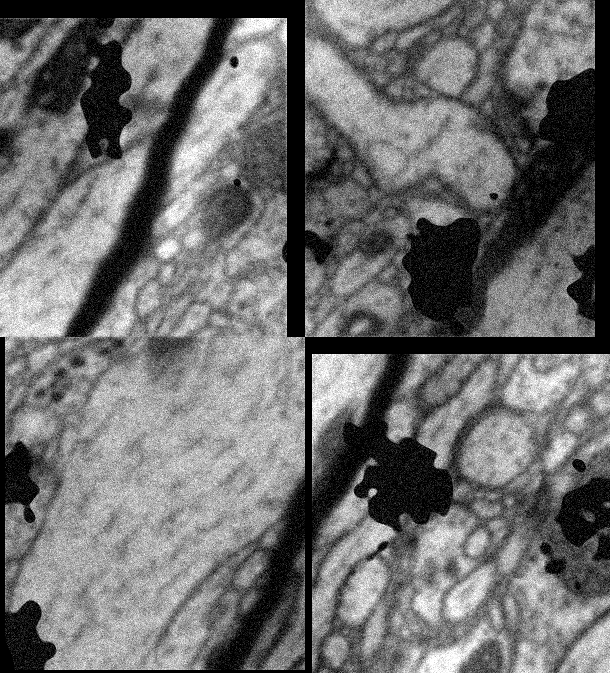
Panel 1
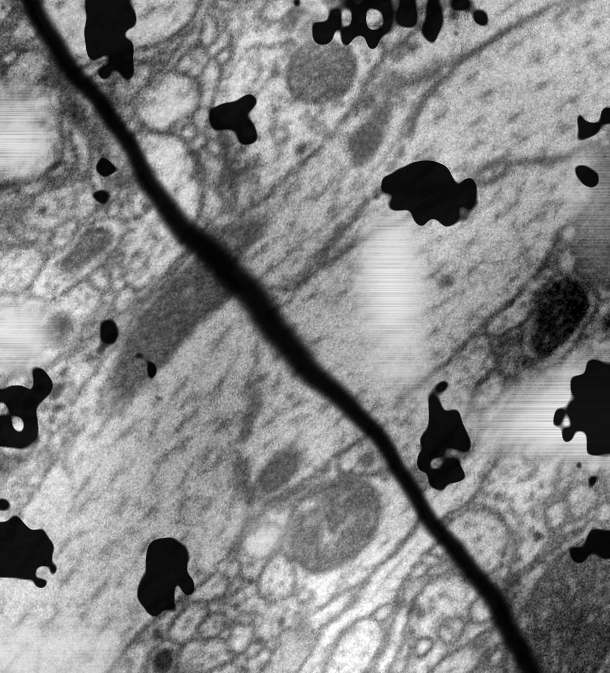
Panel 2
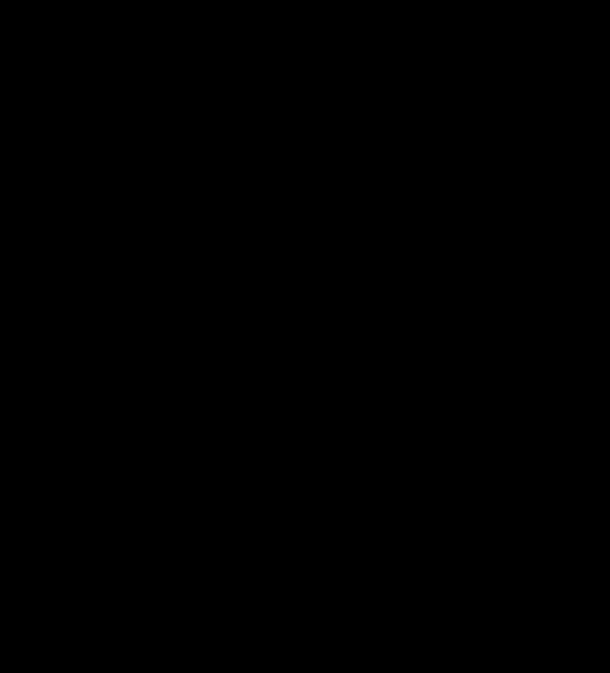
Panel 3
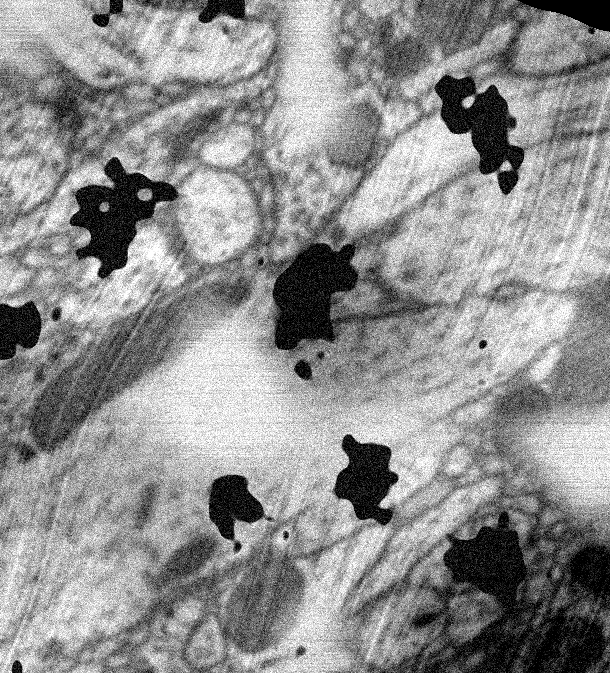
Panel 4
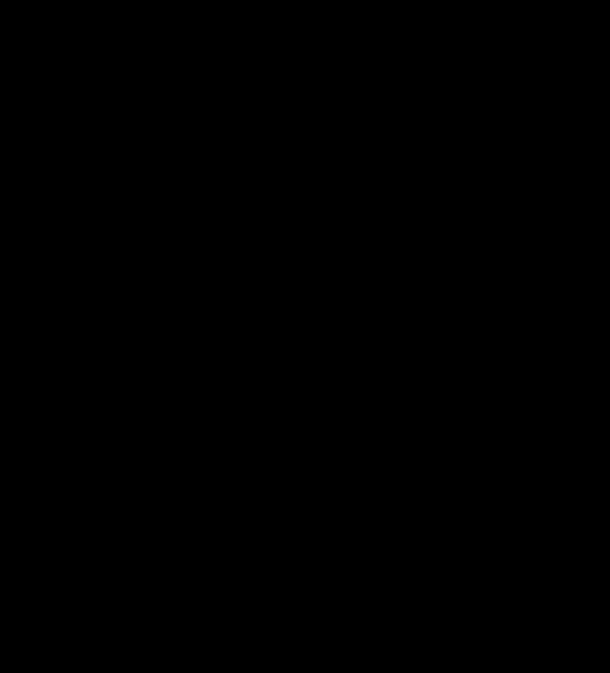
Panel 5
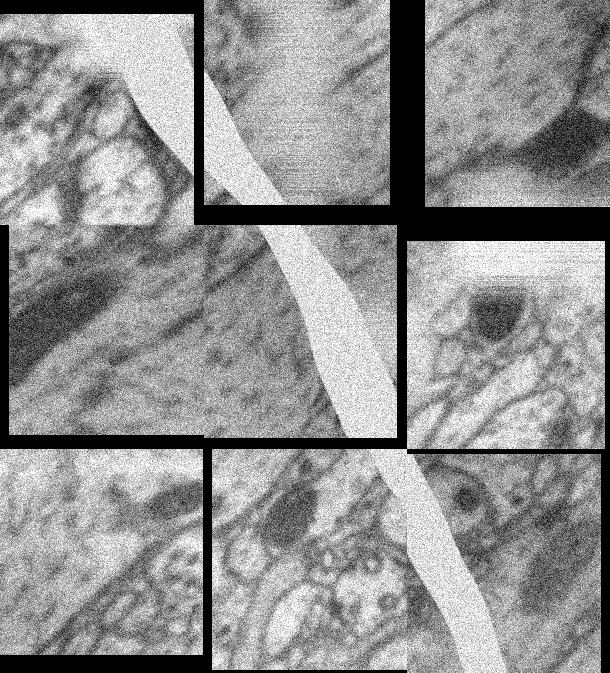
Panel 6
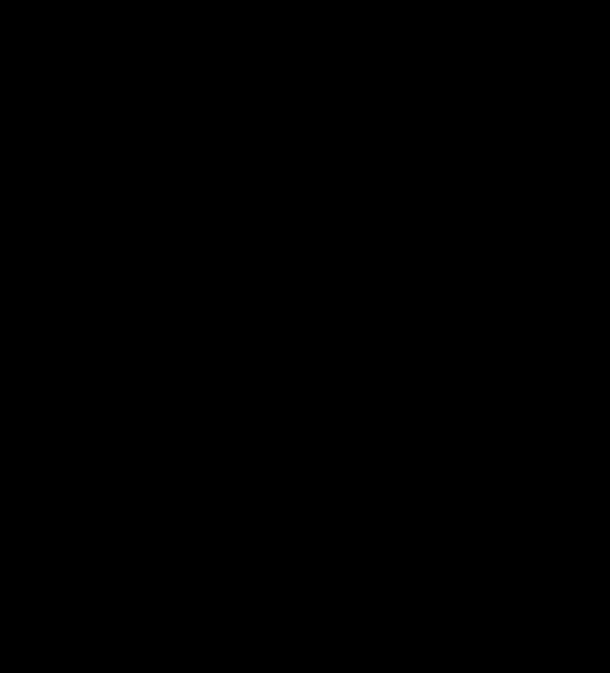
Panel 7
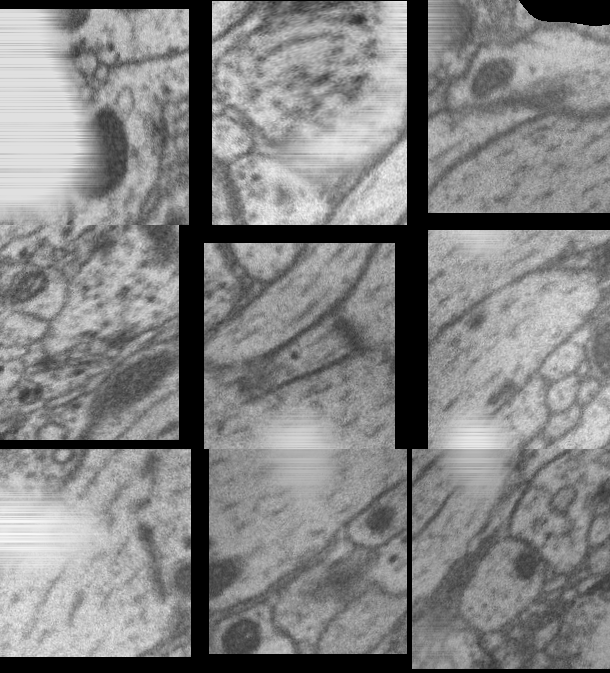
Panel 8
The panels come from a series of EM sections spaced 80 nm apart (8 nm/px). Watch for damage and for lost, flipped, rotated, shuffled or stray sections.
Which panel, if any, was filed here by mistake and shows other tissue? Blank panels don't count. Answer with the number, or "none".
none

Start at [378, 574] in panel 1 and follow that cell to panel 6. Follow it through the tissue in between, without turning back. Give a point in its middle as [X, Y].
[285, 623]

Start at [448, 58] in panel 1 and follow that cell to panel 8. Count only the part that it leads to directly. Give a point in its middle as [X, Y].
[228, 137]

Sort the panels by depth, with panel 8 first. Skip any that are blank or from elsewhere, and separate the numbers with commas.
8, 6, 4, 2, 1

